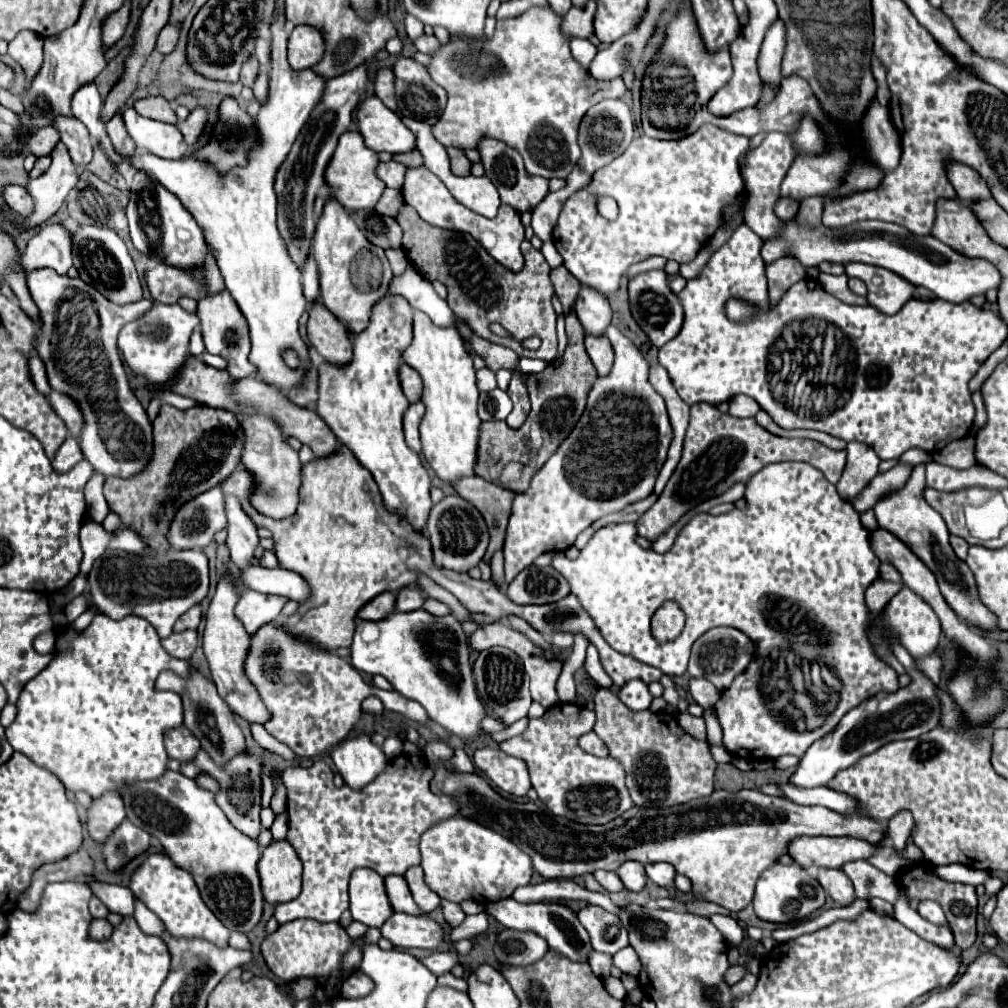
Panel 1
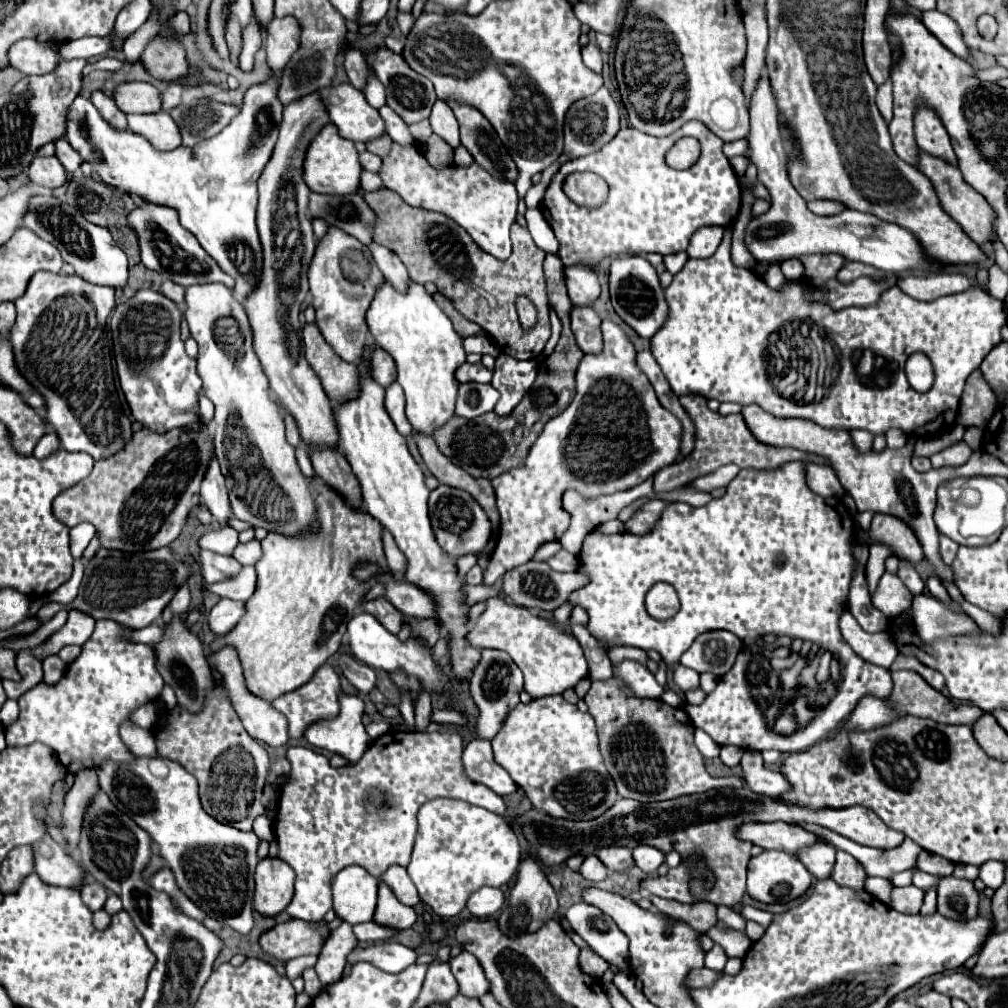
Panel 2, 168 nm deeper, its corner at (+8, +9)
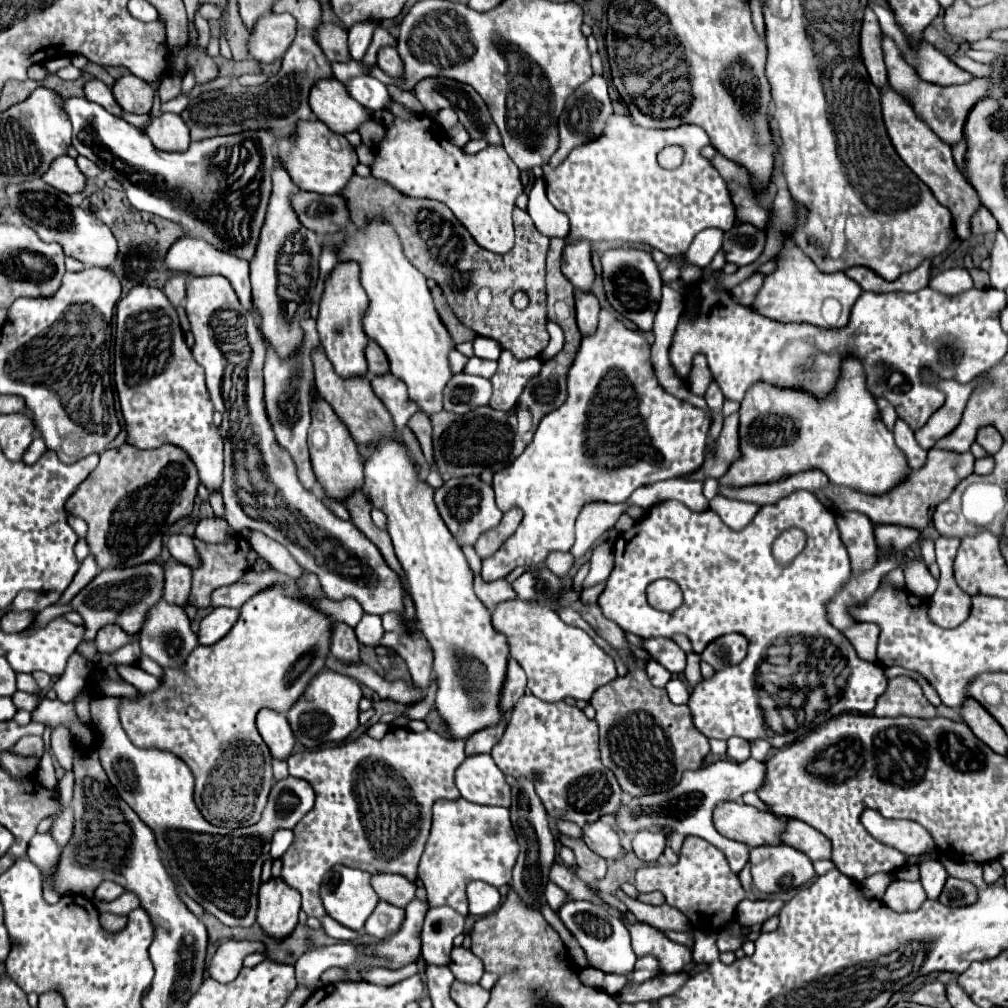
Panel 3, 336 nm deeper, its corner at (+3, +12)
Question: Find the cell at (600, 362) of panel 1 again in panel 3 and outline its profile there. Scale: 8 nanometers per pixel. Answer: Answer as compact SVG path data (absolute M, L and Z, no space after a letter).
M574 292L576 296L576 320L582 336L592 336L598 326L600 304L592 292Z

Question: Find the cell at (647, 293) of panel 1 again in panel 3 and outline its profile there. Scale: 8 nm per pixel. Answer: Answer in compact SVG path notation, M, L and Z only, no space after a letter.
M616 248L602 254L602 276L604 276L604 290L608 296L608 302L614 306L616 312L620 312L624 318L634 322L642 332L652 330L654 316L660 306L660 290L662 290L662 278L658 272L656 262L648 252L636 250L636 248Z

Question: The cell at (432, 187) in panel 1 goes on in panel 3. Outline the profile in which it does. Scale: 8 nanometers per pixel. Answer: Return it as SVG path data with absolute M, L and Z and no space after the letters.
M414 116L412 120L396 118L376 150L372 176L388 182L404 196L444 202L472 238L494 254L506 254L514 246L512 210L524 188L520 170L504 148L488 146L468 156L462 148L454 146L438 122L432 122L428 116Z

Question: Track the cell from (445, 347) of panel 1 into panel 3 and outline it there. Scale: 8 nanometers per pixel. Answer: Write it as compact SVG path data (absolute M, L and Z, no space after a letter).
M374 220L364 230L348 232L348 244L340 250L340 258L356 260L360 264L360 282L370 298L370 310L366 312L366 316L362 320L364 332L368 334L368 338L376 340L380 344L380 348L386 352L386 356L390 360L390 372L394 376L398 376L408 386L410 400L416 402L424 414L432 416L436 412L442 412L444 410L442 408L442 392L444 392L446 384L450 382L450 378L454 376L450 362L448 362L448 354L456 348L456 344L454 344L446 324L442 324L442 320L434 308L430 288L426 286L426 276L420 274L408 262L408 258L402 254L402 246L400 246L400 240L398 240L394 228L390 224L386 224L384 220Z

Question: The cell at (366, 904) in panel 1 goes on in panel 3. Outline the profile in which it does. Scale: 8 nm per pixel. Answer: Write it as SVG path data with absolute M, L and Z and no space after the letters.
M348 866L330 868L330 872L324 876L320 896L322 896L328 916L332 916L342 926L352 928L352 930L362 930L364 922L368 920L368 916L374 912L374 908L378 904L378 896L370 888L370 874L364 870L358 870L358 868L348 868Z

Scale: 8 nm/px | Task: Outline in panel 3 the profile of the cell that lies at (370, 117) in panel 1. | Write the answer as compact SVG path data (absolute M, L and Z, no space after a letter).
M336 78L320 80L310 90L310 108L332 132L356 132L360 124L368 122L370 112L354 100L346 86Z

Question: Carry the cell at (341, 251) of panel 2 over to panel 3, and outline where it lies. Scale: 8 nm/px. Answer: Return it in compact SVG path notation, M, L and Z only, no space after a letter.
M338 260L328 278L324 280L324 292L320 300L320 314L318 314L318 334L320 344L334 364L340 376L354 376L366 374L366 358L364 348L368 344L368 336L362 328L362 316L368 308L368 296L360 284L360 266L352 260Z

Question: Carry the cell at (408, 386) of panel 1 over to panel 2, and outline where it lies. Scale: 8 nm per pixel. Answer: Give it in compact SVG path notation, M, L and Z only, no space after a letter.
M375 347L369 355L369 375L373 381L377 381L381 387L389 387L397 379L397 369L393 363L393 357L385 353L381 347Z

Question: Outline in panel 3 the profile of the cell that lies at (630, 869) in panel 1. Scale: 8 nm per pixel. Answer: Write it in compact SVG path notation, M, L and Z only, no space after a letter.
M596 822L584 828L582 838L590 850L594 850L604 860L622 860L626 856L624 846L620 844L620 834L614 826L608 826L604 822Z

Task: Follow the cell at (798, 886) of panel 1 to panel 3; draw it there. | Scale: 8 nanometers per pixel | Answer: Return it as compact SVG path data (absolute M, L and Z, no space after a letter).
M788 844L752 848L750 862L754 886L764 894L780 894L800 888L816 876L812 862Z

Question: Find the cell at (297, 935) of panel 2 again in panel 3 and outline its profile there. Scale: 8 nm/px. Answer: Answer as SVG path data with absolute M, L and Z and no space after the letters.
M234 941L222 942L220 948L216 950L212 964L208 968L208 974L214 980L220 982L230 982L234 980L243 967L243 960L252 953L263 953L264 944L262 942Z

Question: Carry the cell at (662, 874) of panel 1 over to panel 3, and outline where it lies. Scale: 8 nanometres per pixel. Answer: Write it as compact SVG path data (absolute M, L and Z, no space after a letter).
M640 830L632 840L632 850L642 862L656 862L666 848L666 836L662 832Z

